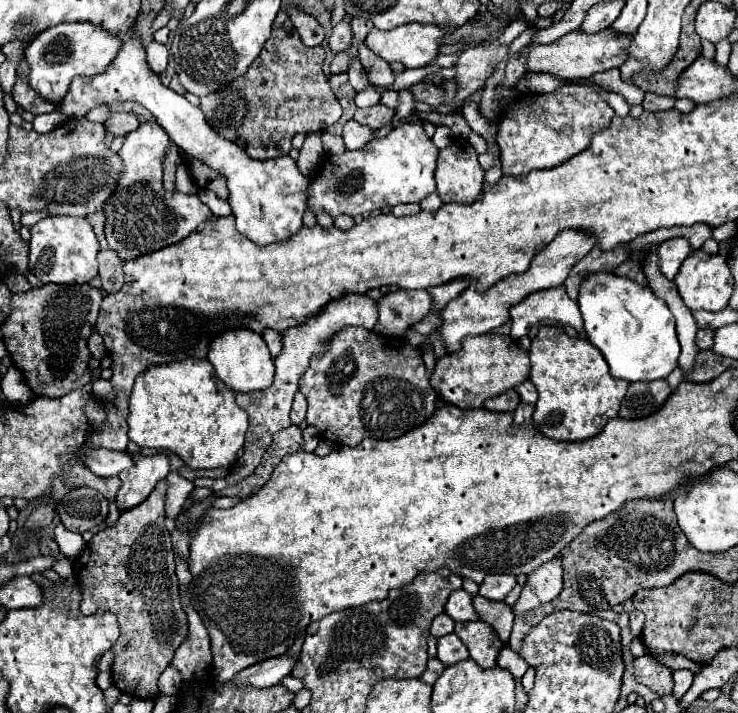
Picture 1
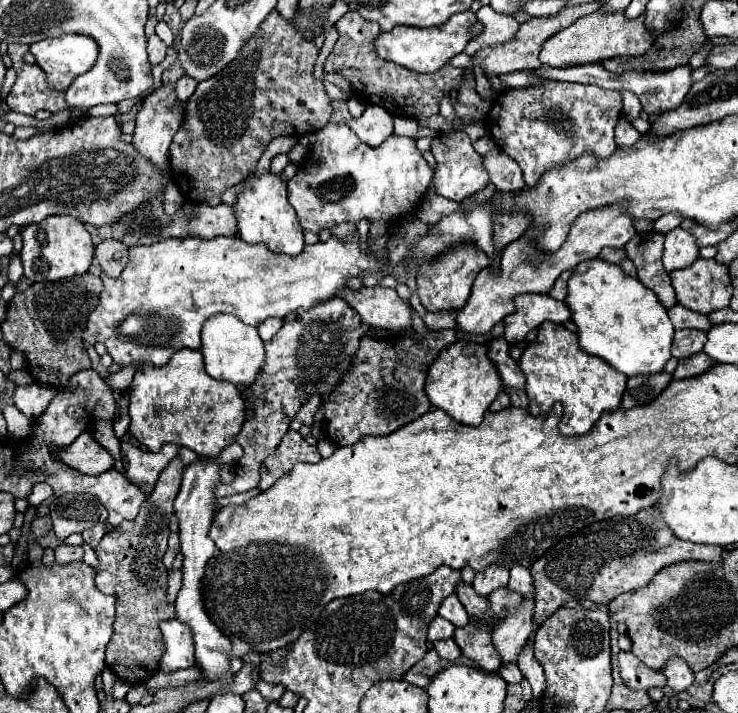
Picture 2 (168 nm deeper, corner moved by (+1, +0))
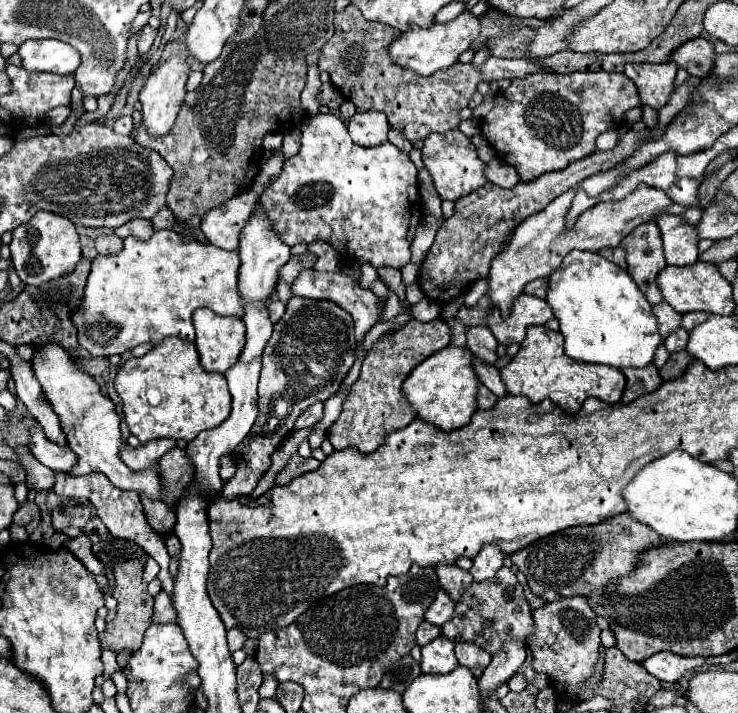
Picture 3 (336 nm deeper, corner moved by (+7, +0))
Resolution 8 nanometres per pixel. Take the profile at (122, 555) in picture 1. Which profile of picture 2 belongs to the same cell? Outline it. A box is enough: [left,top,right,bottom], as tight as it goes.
[96,458,182,686]

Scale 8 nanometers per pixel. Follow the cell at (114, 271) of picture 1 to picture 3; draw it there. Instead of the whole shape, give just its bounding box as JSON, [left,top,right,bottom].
[96,234,122,254]

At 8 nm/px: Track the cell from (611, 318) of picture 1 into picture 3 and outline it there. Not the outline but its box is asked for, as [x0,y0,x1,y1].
[546,249,662,368]

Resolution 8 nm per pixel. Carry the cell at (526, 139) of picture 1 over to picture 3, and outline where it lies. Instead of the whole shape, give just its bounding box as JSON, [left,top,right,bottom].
[480,72,640,182]

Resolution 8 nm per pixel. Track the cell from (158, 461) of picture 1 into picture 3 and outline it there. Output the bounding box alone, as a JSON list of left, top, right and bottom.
[120,438,176,470]

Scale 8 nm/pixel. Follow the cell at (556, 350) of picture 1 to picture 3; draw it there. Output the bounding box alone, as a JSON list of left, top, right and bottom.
[500,326,624,414]

